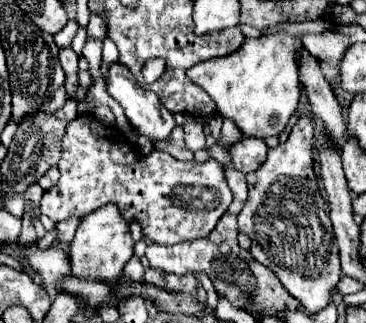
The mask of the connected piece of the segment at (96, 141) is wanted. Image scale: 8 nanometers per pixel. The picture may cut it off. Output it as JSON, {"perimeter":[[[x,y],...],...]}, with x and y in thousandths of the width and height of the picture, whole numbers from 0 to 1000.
{"perimeter":[[[221,353],[183,390],[183,409],[172,421],[161,533],[167,533],[161,570],[134,582],[112,613],[112,656],[128,663],[145,687],[167,687],[194,669],[227,675],[303,625],[325,638],[347,687],[374,681],[385,693],[396,737],[407,737],[418,755],[451,755],[451,762],[571,731],[571,718],[582,718],[598,675],[620,656],[637,619],[637,601],[609,539],[609,514],[593,495],[566,495],[560,508],[538,508],[538,502],[489,502],[467,477],[440,464],[413,464],[407,477],[363,471],[363,452],[347,452],[347,427],[331,415],[325,396],[281,390],[254,353]]]}

